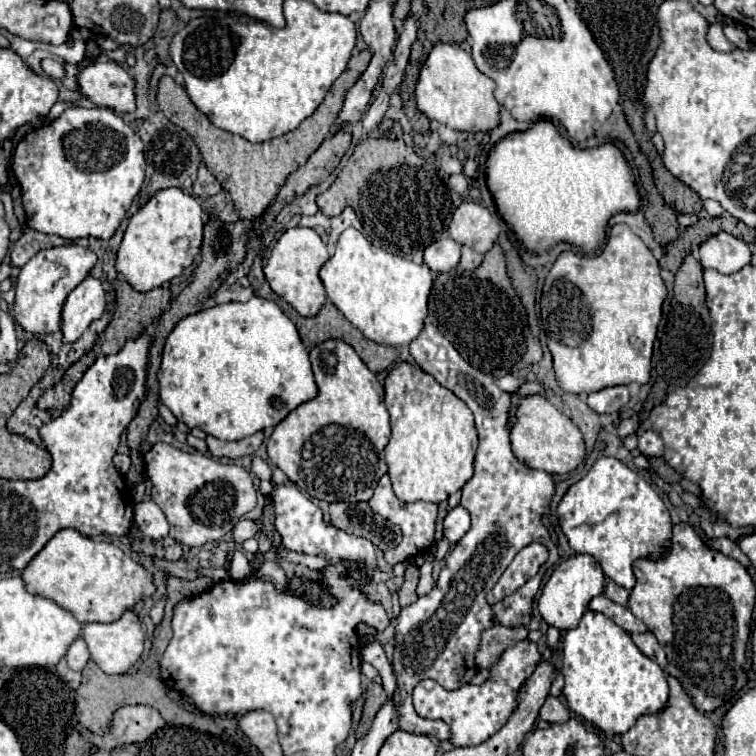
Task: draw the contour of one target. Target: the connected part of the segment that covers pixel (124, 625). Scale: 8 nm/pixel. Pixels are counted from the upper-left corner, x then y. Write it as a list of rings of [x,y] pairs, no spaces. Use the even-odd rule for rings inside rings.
[[[133,608],[127,610],[119,620],[109,622],[109,624],[85,624],[83,626],[83,638],[89,646],[91,660],[107,674],[129,672],[135,666],[135,662],[141,658],[143,642],[145,642],[145,634],[143,634],[139,616],[133,612]]]

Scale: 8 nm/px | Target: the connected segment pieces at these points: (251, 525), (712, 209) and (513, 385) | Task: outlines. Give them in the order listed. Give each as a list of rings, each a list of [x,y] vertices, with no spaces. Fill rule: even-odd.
[[[243,518],[243,520],[239,520],[239,524],[237,524],[235,530],[233,530],[233,538],[235,538],[237,542],[243,542],[243,540],[255,536],[257,532],[259,532],[259,526],[257,526],[253,520]]]
[[[703,200],[703,214],[713,218],[713,216],[723,216],[725,210],[721,208],[721,204],[717,200]]]
[[[511,374],[497,378],[497,386],[499,386],[503,392],[515,392],[523,382],[525,382],[523,378],[515,378],[515,376],[511,376]]]

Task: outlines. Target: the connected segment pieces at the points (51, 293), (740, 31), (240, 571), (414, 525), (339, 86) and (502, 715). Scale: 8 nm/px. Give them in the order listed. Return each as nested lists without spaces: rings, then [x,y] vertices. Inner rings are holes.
[[[59,246],[37,252],[19,272],[15,282],[15,322],[31,334],[57,332],[61,324],[61,308],[67,294],[83,282],[97,262],[97,254],[83,246]]]
[[[723,26],[723,34],[729,42],[737,44],[737,48],[751,48],[751,40],[745,32],[745,28],[737,28],[737,26]]]
[[[235,551],[228,570],[232,579],[238,580],[247,577],[252,572],[252,567],[241,551]]]
[[[381,476],[377,488],[375,488],[375,494],[373,498],[369,500],[369,506],[373,512],[381,514],[383,518],[391,520],[393,524],[399,524],[401,528],[401,544],[395,546],[393,550],[385,550],[385,560],[395,566],[397,562],[403,562],[407,558],[413,558],[417,554],[423,554],[427,548],[431,548],[433,540],[435,540],[435,520],[437,520],[437,512],[439,512],[439,506],[437,504],[431,504],[431,502],[403,502],[399,500],[395,494],[393,494],[393,488],[391,488],[391,480],[389,476]]]
[[[363,50],[355,56],[351,56],[347,70],[333,82],[325,100],[319,104],[319,108],[309,118],[305,118],[305,122],[301,122],[301,126],[297,126],[297,130],[277,136],[277,138],[273,138],[273,142],[251,144],[241,136],[219,130],[217,126],[213,126],[209,122],[209,118],[205,118],[205,114],[201,114],[193,106],[185,88],[179,86],[171,76],[163,76],[159,80],[157,104],[163,110],[163,114],[173,124],[181,126],[193,138],[193,142],[199,146],[205,166],[221,182],[221,186],[229,192],[229,196],[235,204],[235,212],[241,218],[259,218],[265,212],[265,206],[269,206],[269,202],[277,196],[279,188],[285,184],[285,178],[293,170],[297,170],[301,164],[305,164],[307,158],[321,146],[323,138],[331,132],[331,126],[337,118],[337,112],[341,110],[341,102],[345,100],[349,86],[353,86],[353,82],[365,72],[369,60],[371,60],[371,50]]]
[[[523,640],[517,642],[513,648],[507,648],[499,662],[491,668],[493,678],[487,680],[481,686],[463,686],[457,690],[445,690],[441,684],[437,684],[431,678],[421,680],[415,688],[413,688],[413,706],[417,708],[417,714],[425,716],[425,718],[441,718],[443,722],[449,724],[451,728],[451,744],[453,746],[475,746],[485,742],[485,738],[493,736],[509,718],[509,714],[513,714],[515,706],[517,706],[517,690],[525,684],[525,678],[529,678],[529,674],[533,674],[533,670],[539,664],[539,650],[535,642]],[[421,688],[423,690],[423,702],[421,702]]]

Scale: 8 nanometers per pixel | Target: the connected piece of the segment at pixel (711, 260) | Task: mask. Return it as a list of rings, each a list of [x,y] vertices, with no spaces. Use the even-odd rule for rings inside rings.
[[[719,232],[701,244],[703,268],[715,268],[721,274],[733,274],[749,264],[752,254],[747,242],[727,232]]]

